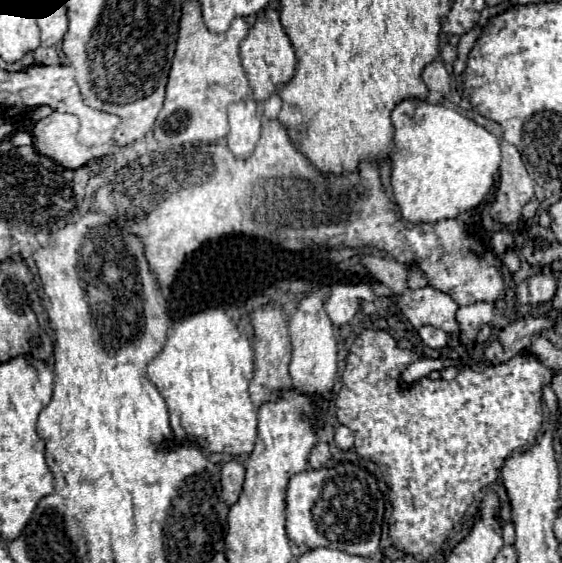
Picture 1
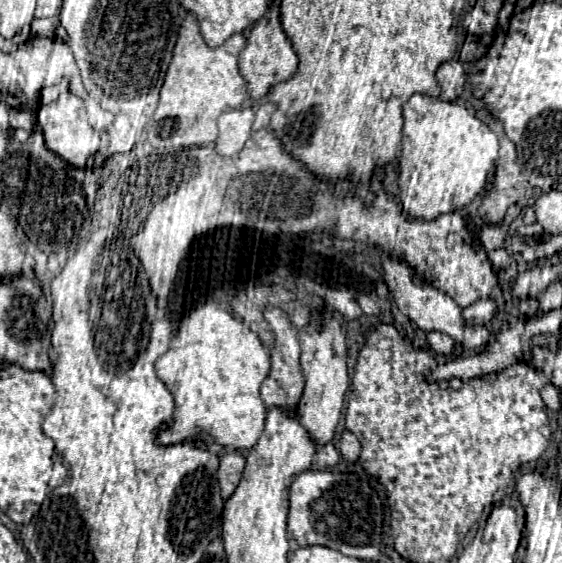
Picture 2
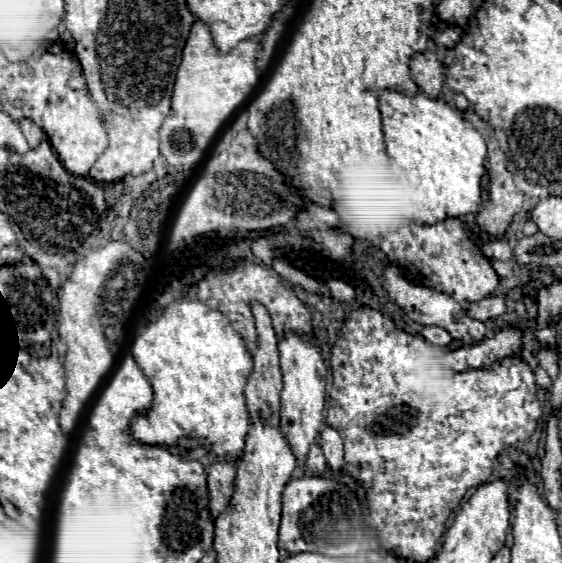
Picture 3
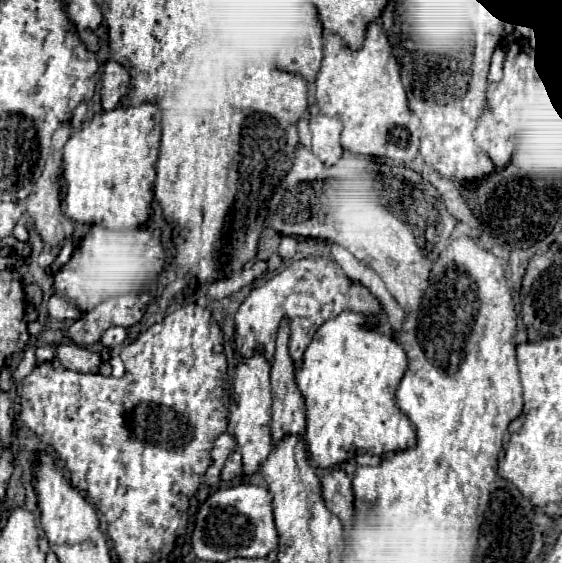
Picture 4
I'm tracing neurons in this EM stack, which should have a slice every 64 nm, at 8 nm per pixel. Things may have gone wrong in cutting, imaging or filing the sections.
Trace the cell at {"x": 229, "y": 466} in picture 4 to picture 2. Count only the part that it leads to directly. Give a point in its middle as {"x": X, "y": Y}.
{"x": 326, "y": 458}

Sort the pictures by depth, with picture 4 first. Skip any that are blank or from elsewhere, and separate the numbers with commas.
4, 3, 2, 1

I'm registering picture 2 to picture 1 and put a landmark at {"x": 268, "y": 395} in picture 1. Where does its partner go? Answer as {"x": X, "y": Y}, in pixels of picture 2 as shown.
{"x": 279, "y": 389}

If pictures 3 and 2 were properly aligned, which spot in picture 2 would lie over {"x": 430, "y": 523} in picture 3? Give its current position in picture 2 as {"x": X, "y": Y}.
{"x": 447, "y": 537}

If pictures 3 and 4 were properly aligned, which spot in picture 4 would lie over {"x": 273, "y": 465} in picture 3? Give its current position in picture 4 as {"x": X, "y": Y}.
{"x": 280, "y": 468}

